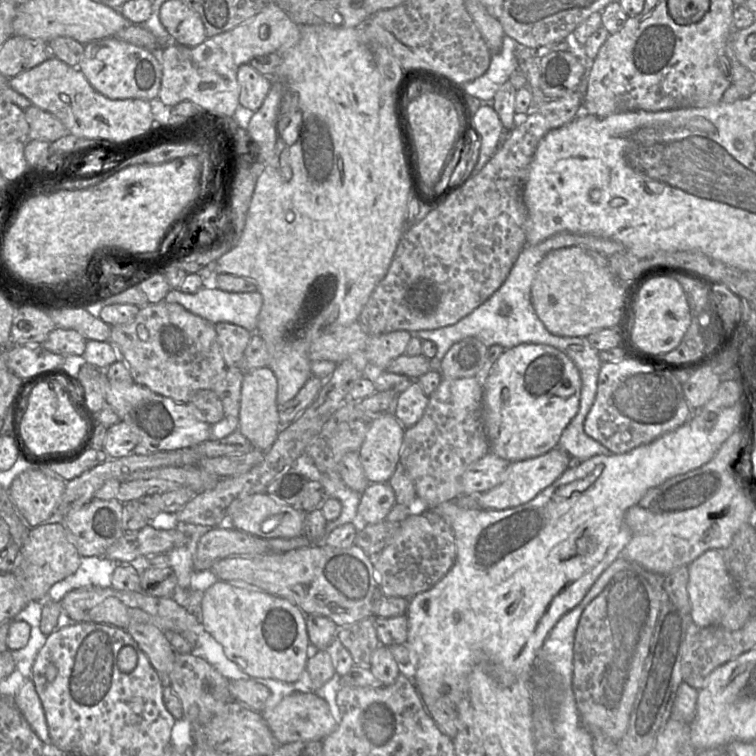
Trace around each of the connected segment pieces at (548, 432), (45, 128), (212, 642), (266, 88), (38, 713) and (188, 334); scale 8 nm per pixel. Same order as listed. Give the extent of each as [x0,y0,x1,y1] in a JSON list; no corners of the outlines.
[[483,343,581,462],[25,106,69,143],[191,631,258,681],[237,64,272,112],[13,678,51,743],[111,301,227,403]]

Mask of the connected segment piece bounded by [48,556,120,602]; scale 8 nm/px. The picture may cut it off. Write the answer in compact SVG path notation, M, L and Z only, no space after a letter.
M104 556L82 557L77 571L55 583L48 594L52 601L60 602L68 592L81 587L111 587L113 572L119 565Z

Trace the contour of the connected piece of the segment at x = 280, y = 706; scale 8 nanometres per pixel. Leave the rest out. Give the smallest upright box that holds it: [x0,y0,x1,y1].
[261,692,338,745]

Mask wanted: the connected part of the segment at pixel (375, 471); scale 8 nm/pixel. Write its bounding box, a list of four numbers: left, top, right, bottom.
[358,411,404,483]

